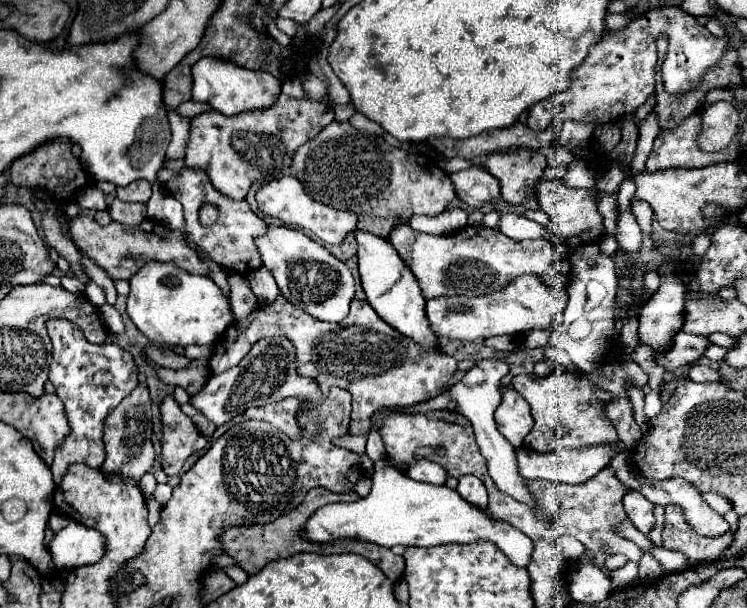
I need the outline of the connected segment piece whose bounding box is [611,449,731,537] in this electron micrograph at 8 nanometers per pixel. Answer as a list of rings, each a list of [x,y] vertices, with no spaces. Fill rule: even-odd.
[[[625,449],[623,453],[619,453],[613,461],[611,461],[611,467],[617,471],[617,477],[629,485],[631,489],[637,489],[639,493],[645,495],[647,501],[651,501],[653,505],[677,505],[685,511],[685,521],[693,527],[693,531],[701,537],[721,537],[723,533],[729,531],[729,523],[725,521],[723,515],[719,515],[717,511],[713,511],[705,499],[701,497],[701,493],[691,485],[691,483],[685,483],[683,479],[669,479],[669,481],[645,481],[645,477],[637,475],[637,471],[633,471],[633,463],[629,463],[629,455],[631,455],[631,449]]]

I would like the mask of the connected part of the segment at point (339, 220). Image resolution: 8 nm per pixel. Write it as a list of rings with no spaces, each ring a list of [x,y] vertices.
[[[291,175],[273,179],[271,183],[261,185],[257,191],[257,203],[263,213],[281,219],[287,225],[297,225],[297,227],[307,225],[307,229],[313,229],[315,235],[323,235],[321,239],[327,239],[327,235],[331,235],[329,243],[333,243],[333,245],[339,245],[347,233],[355,231],[355,225],[357,225],[357,215],[353,215],[349,211],[333,211],[331,207],[325,207],[325,205],[309,199],[309,195],[305,195],[301,183]]]

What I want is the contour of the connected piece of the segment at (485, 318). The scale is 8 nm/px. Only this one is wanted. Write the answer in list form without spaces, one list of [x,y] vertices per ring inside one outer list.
[[[519,275],[505,289],[479,297],[437,297],[427,301],[433,333],[449,339],[475,341],[493,335],[527,335],[533,329],[557,329],[563,323],[567,295],[545,285],[537,275]]]

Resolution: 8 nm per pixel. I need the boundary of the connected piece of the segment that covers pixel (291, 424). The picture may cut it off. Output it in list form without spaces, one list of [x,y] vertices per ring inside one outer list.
[[[287,397],[279,403],[247,409],[245,415],[249,419],[267,421],[273,427],[277,427],[279,431],[283,431],[285,435],[297,435],[297,431],[295,431],[295,409],[297,409],[297,405],[303,405],[299,397]]]

